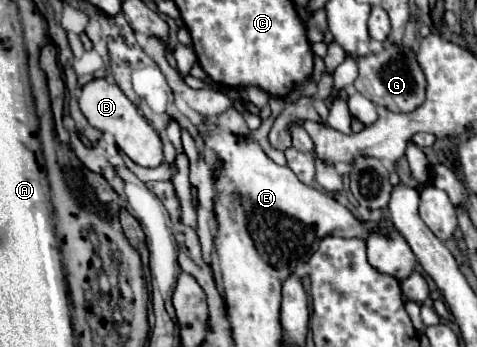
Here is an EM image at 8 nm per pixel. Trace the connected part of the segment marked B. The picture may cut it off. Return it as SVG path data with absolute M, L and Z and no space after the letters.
M104 77L104 79L92 79L90 83L86 83L80 91L80 97L78 97L78 103L80 103L80 109L82 113L86 115L88 123L104 133L116 133L114 139L116 139L116 145L138 165L142 167L158 167L164 157L162 157L162 143L160 143L160 137L158 133L154 131L154 127L138 113L136 105L120 91L120 87Z

